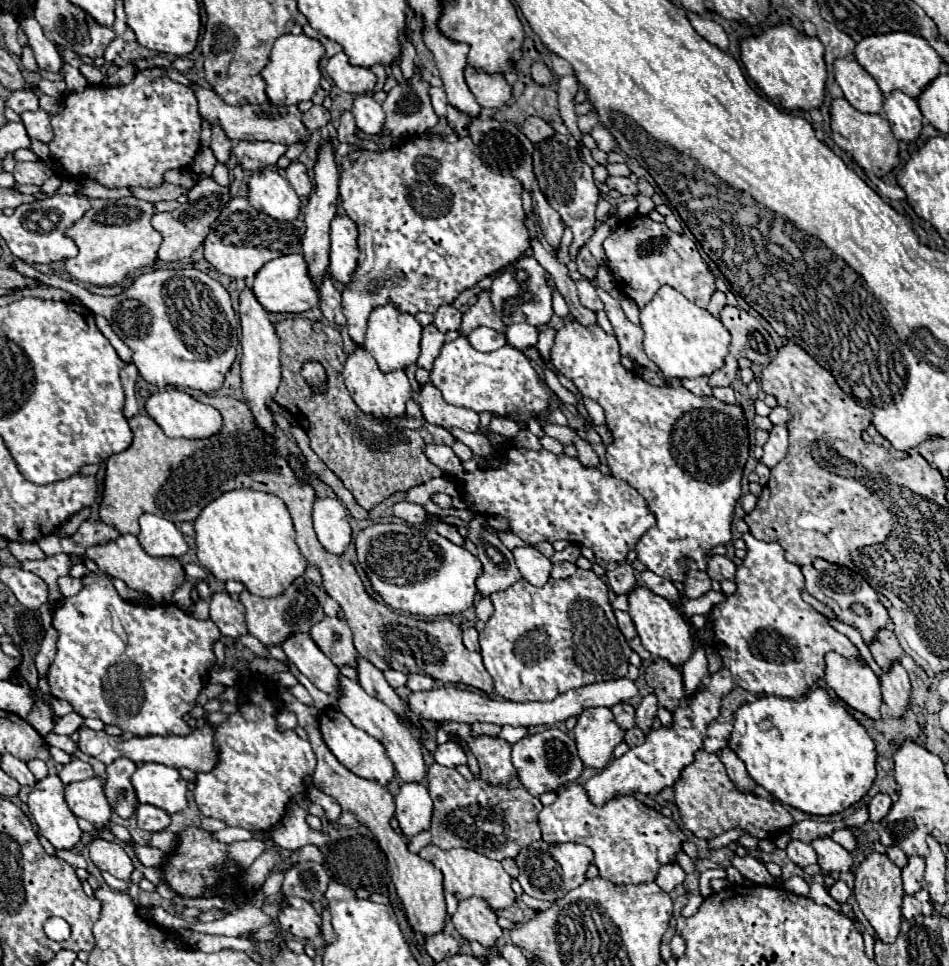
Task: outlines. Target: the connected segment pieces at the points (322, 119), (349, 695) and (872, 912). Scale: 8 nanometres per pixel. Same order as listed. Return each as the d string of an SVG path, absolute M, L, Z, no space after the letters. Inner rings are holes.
M312 106L308 112L302 114L302 122L308 128L308 132L314 132L330 122L330 112L324 106Z
M338 676L338 688L340 688L340 696L338 696L338 710L344 712L344 716L350 718L350 722L368 732L370 736L374 736L376 740L380 740L386 750L390 760L394 762L396 772L400 774L400 778L404 782L422 782L426 778L426 764L422 758L422 744L412 736L408 724L404 724L394 710L390 710L386 704L382 704L380 700L376 700L374 696L366 694L366 690L360 686L358 680L350 680L346 676Z
M872 852L870 856L864 858L864 862L860 862L854 876L856 876L854 898L856 898L858 906L860 906L860 910L864 912L866 920L876 930L876 936L880 940L884 940L884 942L896 940L896 936L900 932L900 922L902 922L900 906L902 906L902 896L904 896L900 868L892 860L888 860L886 854Z

